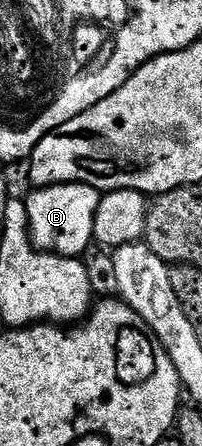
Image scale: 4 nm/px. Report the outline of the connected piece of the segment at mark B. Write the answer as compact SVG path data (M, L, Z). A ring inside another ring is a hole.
M72 182L58 186L42 186L24 199L29 217L27 231L38 250L46 254L58 254L64 258L81 258L84 250L94 245L95 212L99 212L102 191L87 184Z

